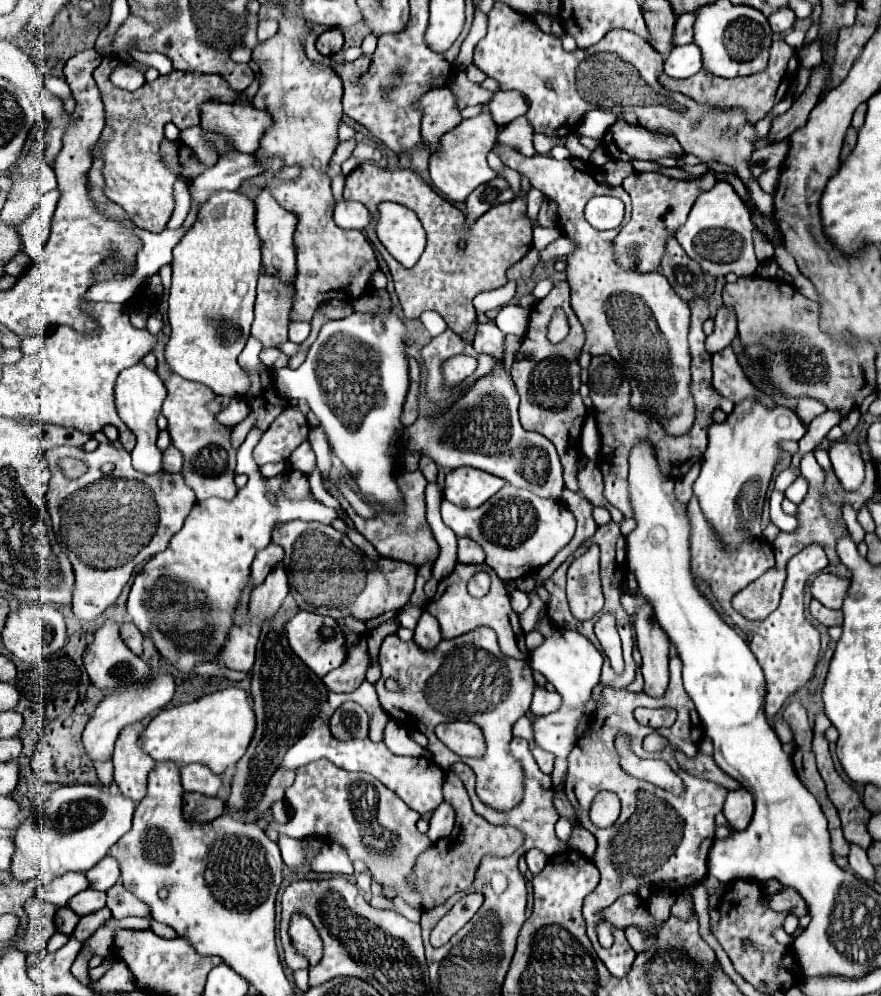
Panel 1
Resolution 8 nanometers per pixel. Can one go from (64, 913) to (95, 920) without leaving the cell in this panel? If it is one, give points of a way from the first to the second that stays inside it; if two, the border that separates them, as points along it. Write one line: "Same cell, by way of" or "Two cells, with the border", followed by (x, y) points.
Two cells, with the border (72, 936), (73, 931), (75, 931), (75, 927), (77, 927), (77, 925), (79, 924), (80, 918)

